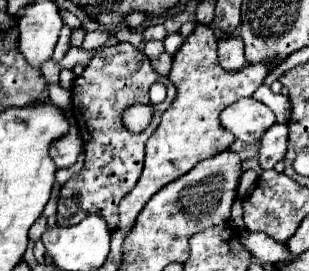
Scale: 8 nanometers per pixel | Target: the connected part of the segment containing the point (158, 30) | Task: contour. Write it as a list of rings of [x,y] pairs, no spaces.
[[[162,24],[158,26],[148,26],[144,32],[142,32],[142,44],[150,42],[150,40],[164,40],[166,38],[166,30]]]

